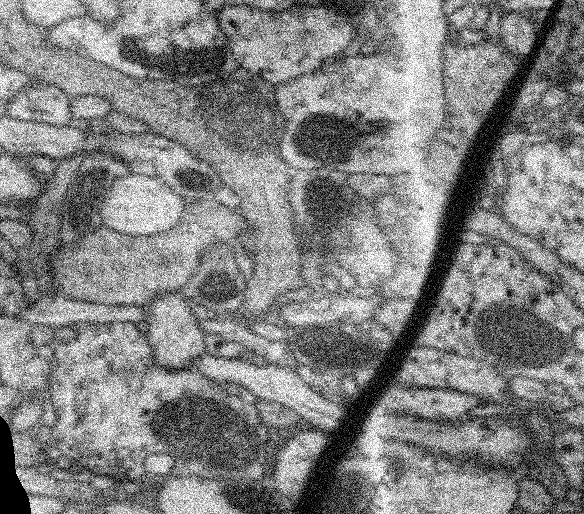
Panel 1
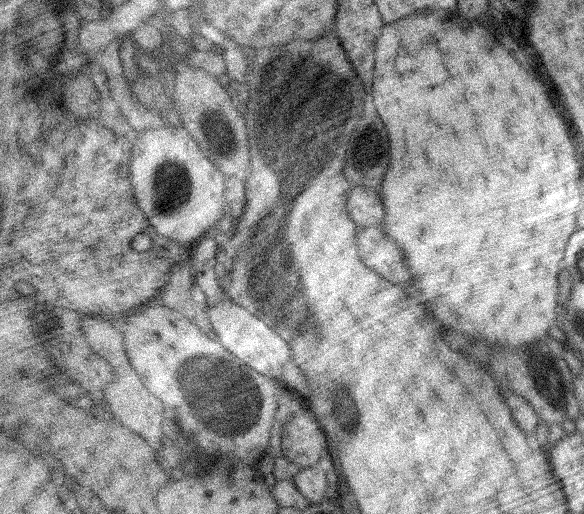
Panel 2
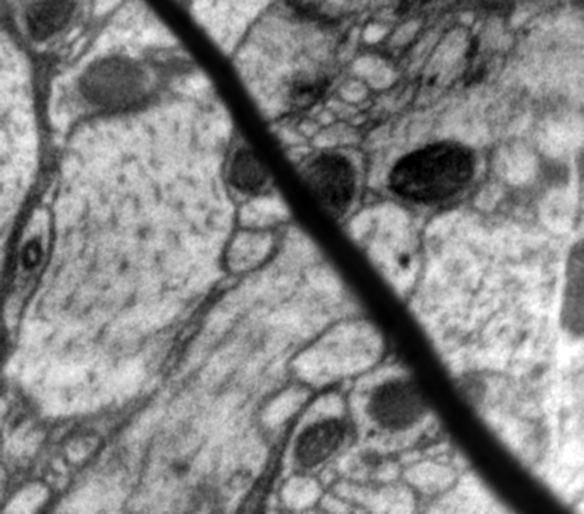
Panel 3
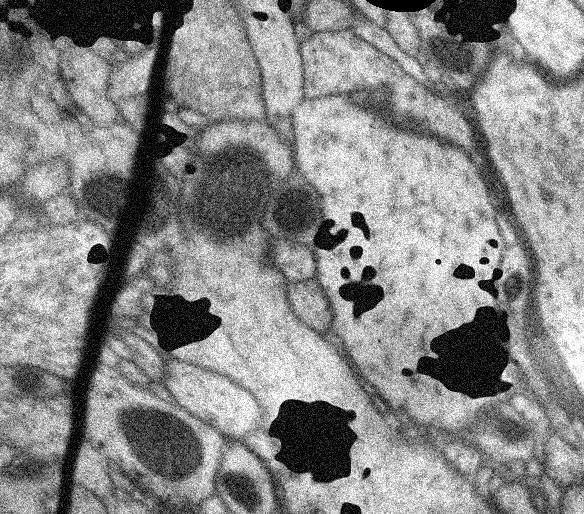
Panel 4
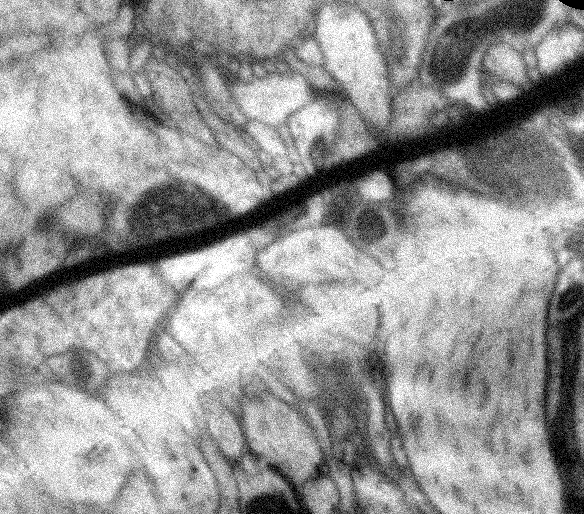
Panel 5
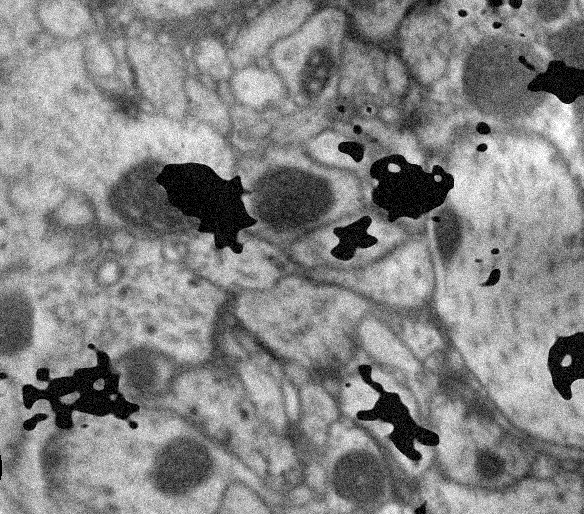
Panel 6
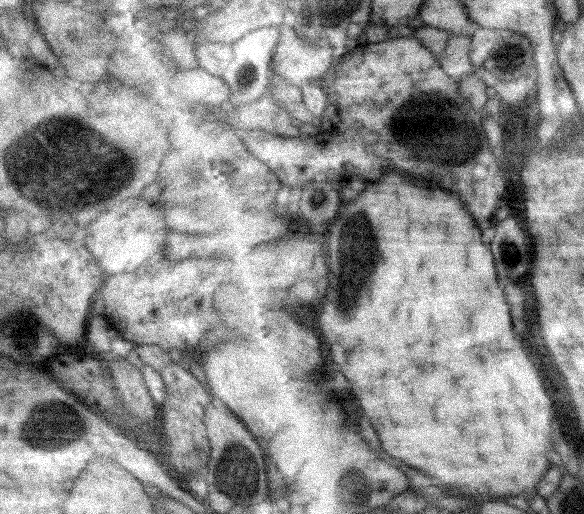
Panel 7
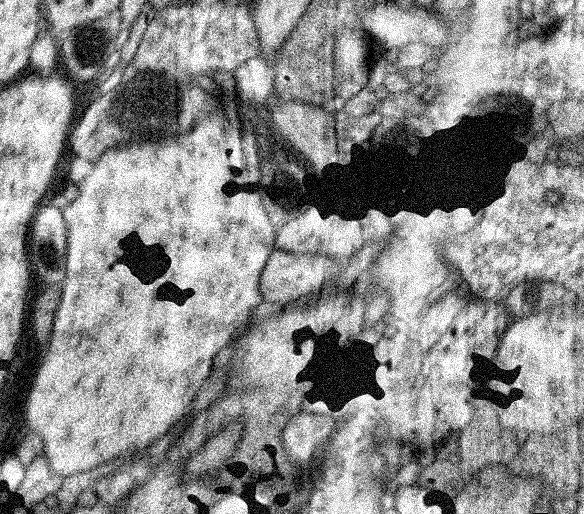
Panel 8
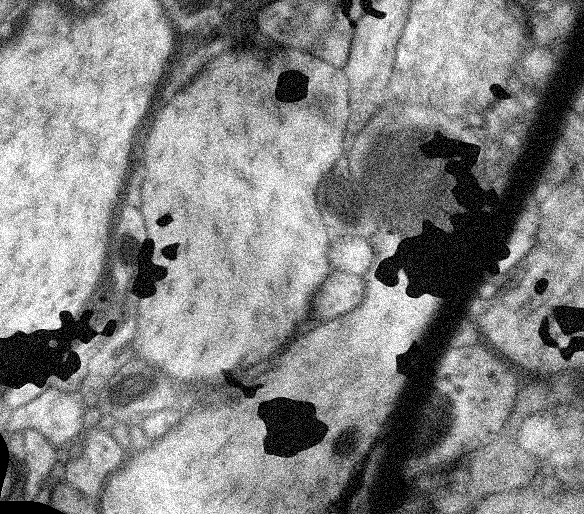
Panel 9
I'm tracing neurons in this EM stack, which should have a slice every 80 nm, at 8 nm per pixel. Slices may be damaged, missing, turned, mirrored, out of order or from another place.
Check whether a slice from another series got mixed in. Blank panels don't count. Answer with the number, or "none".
1

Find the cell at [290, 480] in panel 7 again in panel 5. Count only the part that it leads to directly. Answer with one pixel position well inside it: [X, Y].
[321, 497]

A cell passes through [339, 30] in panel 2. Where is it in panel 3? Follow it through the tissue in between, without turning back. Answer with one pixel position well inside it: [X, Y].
[219, 14]

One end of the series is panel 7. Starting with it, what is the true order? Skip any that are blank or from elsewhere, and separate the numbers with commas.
7, 6, 5, 8, 3, 4, 9, 2

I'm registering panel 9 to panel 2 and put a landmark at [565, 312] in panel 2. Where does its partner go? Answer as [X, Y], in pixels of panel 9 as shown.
[133, 316]

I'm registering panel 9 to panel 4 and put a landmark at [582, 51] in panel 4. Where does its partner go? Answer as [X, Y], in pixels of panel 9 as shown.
[52, 5]

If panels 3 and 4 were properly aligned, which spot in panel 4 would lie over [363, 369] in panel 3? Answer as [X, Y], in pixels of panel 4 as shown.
[204, 415]

